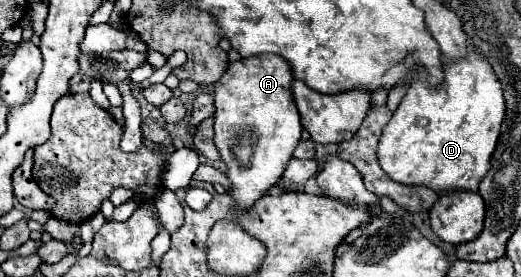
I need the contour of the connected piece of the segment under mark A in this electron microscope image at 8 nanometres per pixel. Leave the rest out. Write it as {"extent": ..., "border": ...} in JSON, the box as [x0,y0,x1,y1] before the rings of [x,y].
{"extent":[215,54,303,208],"border":[[[259,54],[229,62],[227,72],[215,82],[215,146],[229,168],[227,176],[233,182],[233,190],[229,194],[237,198],[241,208],[253,206],[253,202],[259,200],[267,192],[267,188],[271,188],[283,176],[287,162],[291,160],[291,152],[301,140],[303,126],[291,94],[291,82],[291,64],[277,54]]]}

